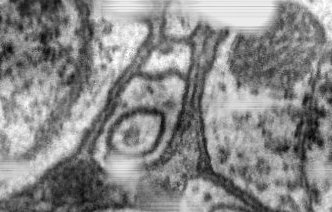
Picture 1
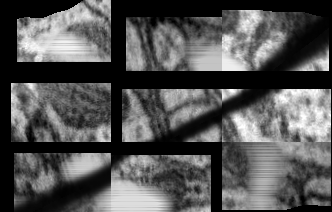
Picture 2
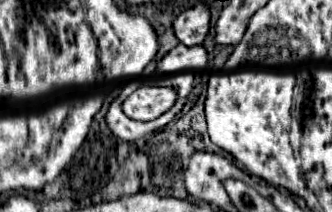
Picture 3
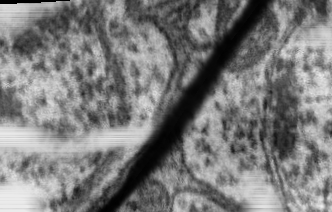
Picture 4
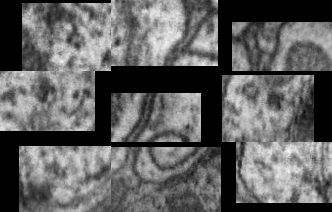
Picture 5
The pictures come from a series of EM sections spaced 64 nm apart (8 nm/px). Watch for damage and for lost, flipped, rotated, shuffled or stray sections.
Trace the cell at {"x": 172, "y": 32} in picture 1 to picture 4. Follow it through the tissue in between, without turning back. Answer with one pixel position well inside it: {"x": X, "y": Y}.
{"x": 202, "y": 28}

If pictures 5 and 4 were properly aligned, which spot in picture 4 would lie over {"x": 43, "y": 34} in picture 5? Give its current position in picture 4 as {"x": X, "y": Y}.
{"x": 5, "y": 68}

